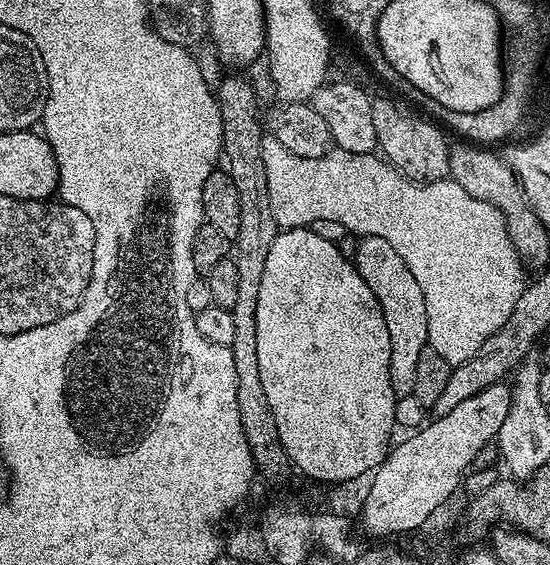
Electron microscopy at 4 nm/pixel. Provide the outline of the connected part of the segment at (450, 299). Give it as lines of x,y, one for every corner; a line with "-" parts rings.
272,137
262,138
261,148
263,149
263,165
267,169
267,189
271,193
271,213
275,213
278,228
308,227
309,223
320,220
339,221
349,233
353,235
355,233
357,237
370,235
371,237
383,237
383,241
391,241
395,253
399,253
399,257
403,257
403,265
407,265
407,269
411,269
411,277
415,277
415,281
419,281
419,289
423,289
423,301
427,304
427,315
433,315
433,319
427,319
429,346
435,349
435,353
439,353
439,357
450,361
475,357
479,353
483,341
487,341
487,337
491,337
496,331
503,329
503,325
511,317
511,311
527,284
527,276
525,277
527,267
507,233
505,216
495,209
495,205
491,205
487,201
479,201
479,197
471,197
471,193
467,193
467,189
463,189
463,185
459,185
451,177
440,179
434,183
415,183
405,175
400,175
388,161
376,154
356,155
340,149
330,149
323,157
308,159
283,149
283,145
279,145
279,141

